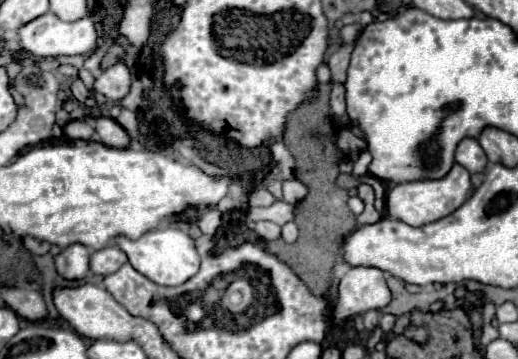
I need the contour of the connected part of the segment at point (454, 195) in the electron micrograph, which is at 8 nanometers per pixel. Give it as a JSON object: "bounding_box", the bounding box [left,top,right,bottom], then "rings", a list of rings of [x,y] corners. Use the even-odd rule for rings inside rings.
{"bounding_box":[385,164,471,226],"rings":[[[455,164],[447,178],[435,182],[405,182],[393,186],[385,196],[385,210],[389,218],[397,218],[409,226],[423,226],[435,220],[441,220],[455,212],[471,194],[471,174],[463,166]]]}

